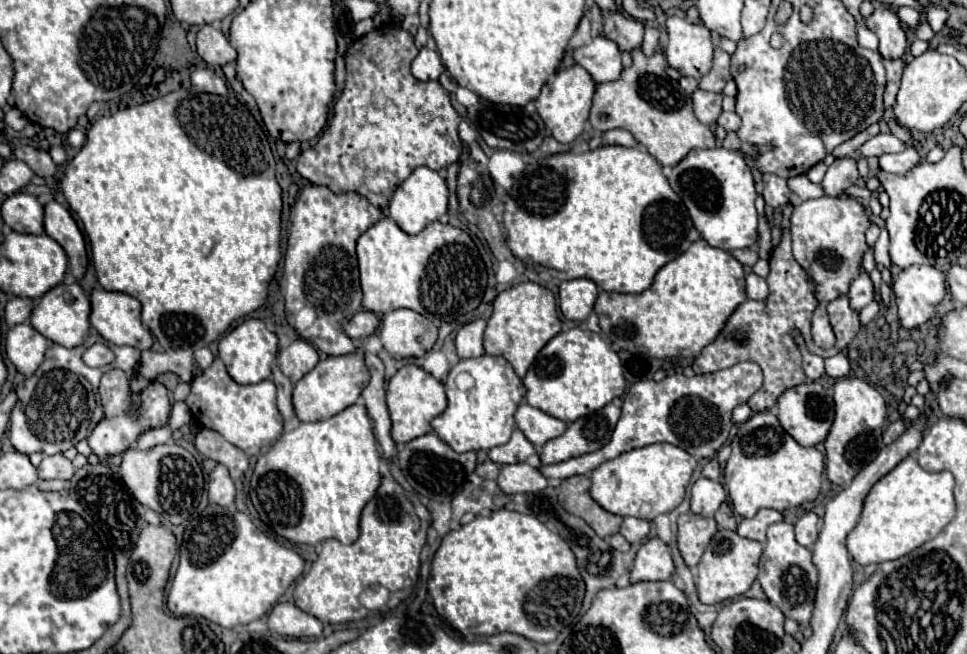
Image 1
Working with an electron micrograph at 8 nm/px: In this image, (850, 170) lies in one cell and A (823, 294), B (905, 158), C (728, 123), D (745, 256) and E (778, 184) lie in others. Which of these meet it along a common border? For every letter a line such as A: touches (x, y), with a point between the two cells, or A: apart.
A: touches (834, 195)
B: apart
C: apart
D: apart
E: apart

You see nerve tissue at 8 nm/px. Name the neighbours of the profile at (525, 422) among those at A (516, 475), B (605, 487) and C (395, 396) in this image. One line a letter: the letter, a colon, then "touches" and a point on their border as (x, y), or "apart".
A: apart
B: apart
C: apart

